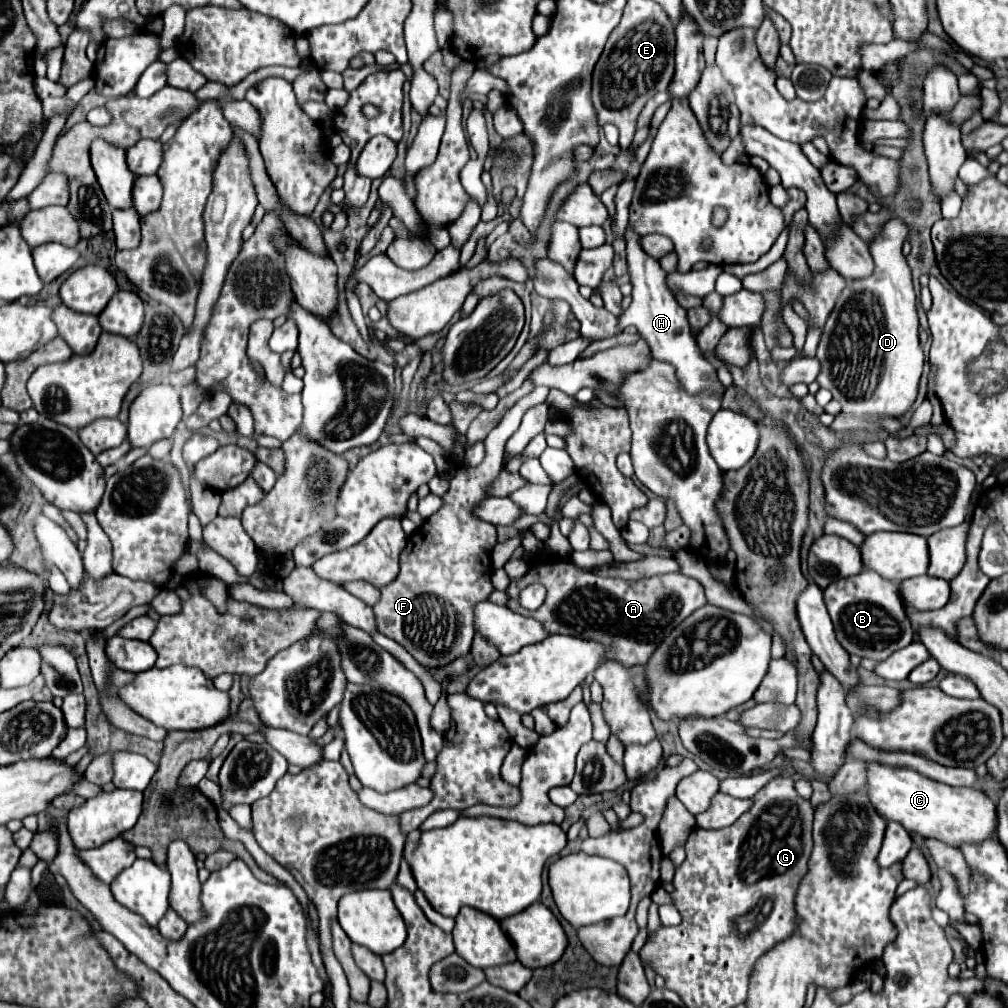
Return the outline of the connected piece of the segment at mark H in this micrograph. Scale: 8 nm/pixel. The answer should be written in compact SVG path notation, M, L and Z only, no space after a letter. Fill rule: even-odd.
M627 224L625 242L627 242L627 266L629 266L629 276L631 276L631 284L633 284L633 302L619 318L619 326L627 328L629 324L633 324L639 330L639 334L645 338L645 342L649 344L651 354L657 360L669 362L677 368L677 378L679 378L681 386L685 388L685 392L695 396L703 388L709 388L723 396L725 388L717 380L715 368L703 358L703 354L697 348L695 338L691 338L693 334L691 334L691 326L687 322L687 310L677 304L675 296L671 294L671 290L667 286L665 270L659 266L659 260L651 258L641 248L639 238L641 236L635 234L635 230L631 230L631 224Z

